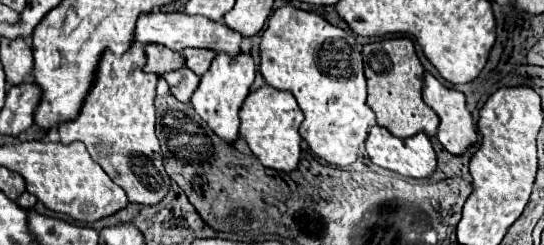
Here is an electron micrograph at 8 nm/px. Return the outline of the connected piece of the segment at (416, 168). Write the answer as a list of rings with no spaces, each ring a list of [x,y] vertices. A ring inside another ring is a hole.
[[[375,125],[365,141],[371,161],[405,177],[423,179],[437,169],[437,155],[431,137],[417,133],[409,139],[399,139],[387,129]],[[383,131],[383,133],[381,133]]]

